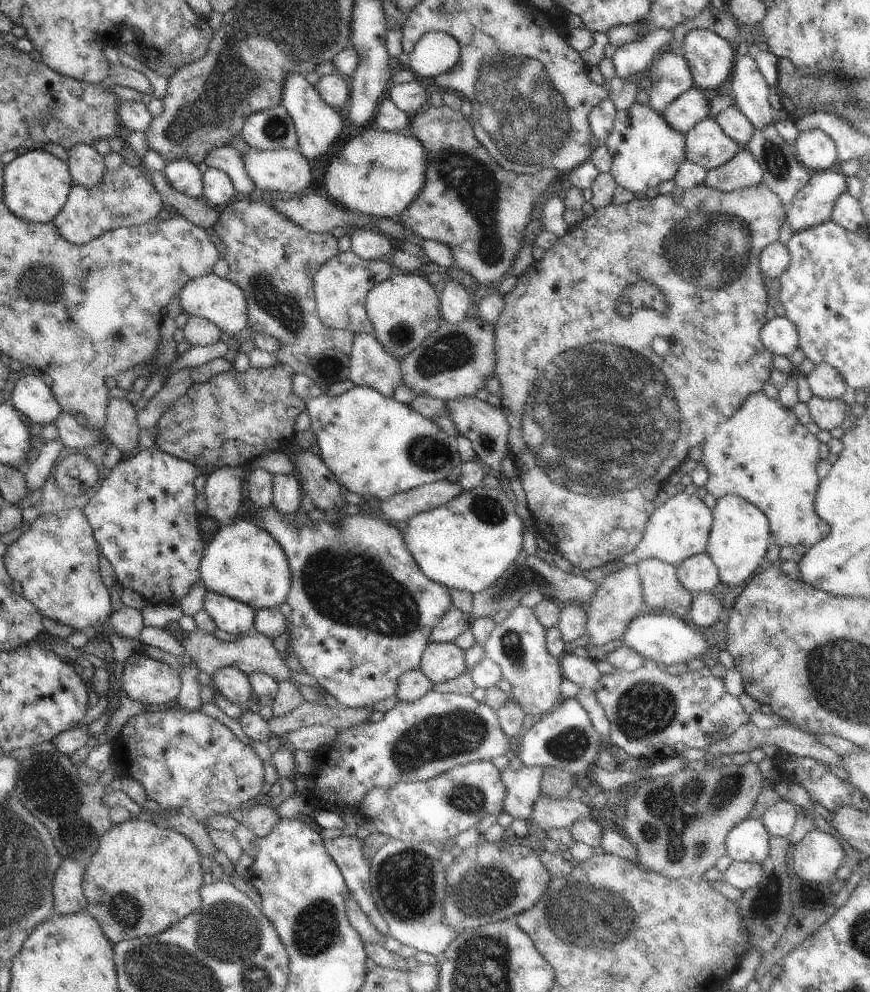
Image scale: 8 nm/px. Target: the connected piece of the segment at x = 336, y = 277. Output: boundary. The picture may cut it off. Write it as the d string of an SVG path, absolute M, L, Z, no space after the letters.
M352 249L338 253L325 262L313 278L315 305L320 320L327 327L352 331L355 335L373 332L365 302L368 293L377 284L395 273L389 258L368 260L360 258Z

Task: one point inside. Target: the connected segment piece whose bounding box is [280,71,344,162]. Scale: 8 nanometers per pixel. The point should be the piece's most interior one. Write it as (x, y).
(318, 126)

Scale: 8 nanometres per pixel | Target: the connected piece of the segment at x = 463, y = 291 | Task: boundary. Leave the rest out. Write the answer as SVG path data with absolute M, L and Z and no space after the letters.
M455 281L449 282L439 295L442 320L455 325L466 317L466 310L471 305L476 291L464 288Z

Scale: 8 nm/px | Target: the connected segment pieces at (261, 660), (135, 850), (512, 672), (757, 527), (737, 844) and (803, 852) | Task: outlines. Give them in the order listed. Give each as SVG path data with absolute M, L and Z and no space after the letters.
M194 631L188 637L183 638L180 644L183 646L186 656L190 656L197 667L206 672L212 678L213 674L222 667L234 667L249 675L253 672L261 672L273 676L278 682L291 680L286 667L286 661L279 656L279 651L273 646L273 640L254 631L249 632L235 642L224 642L217 636Z
M133 817L113 825L99 838L99 846L86 865L82 881L82 890L88 899L86 911L100 923L106 938L114 944L146 934L157 935L170 928L170 924L180 922L200 908L200 889L203 885L201 858L201 852L191 840L177 830L163 825L157 817Z
M519 604L509 611L508 616L501 624L494 627L492 634L483 646L485 656L502 666L503 678L508 680L512 686L511 699L516 700L526 714L537 718L554 712L562 704L559 686L564 676L560 659L554 658L548 652L545 643L546 631L545 626L538 620L535 610L532 607Z
M726 495L714 507L712 521L706 552L717 566L721 582L728 586L742 584L758 566L765 565L766 550L772 543L768 518L745 498Z
M748 817L727 834L726 854L733 861L762 864L770 850L770 834L761 819Z
M814 828L795 844L793 871L807 881L830 883L844 856L843 844L833 834Z

